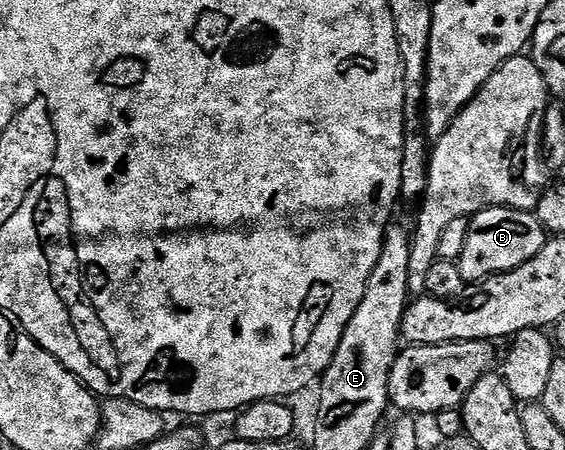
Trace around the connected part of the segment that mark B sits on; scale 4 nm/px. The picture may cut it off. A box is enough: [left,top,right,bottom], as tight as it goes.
[456,208,547,282]

